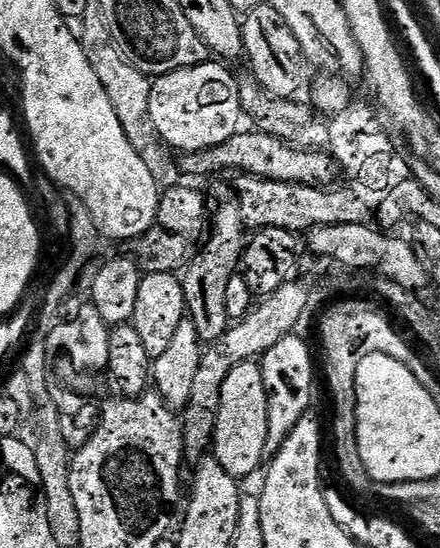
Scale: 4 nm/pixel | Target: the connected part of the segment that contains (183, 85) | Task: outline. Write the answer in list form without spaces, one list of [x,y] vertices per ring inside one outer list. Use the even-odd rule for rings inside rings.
[[[204,63],[188,69],[178,69],[164,77],[154,78],[149,99],[149,115],[153,119],[153,127],[164,146],[172,145],[180,149],[180,154],[200,153],[202,149],[212,149],[215,145],[225,143],[240,128],[238,89],[234,72],[226,64]]]

